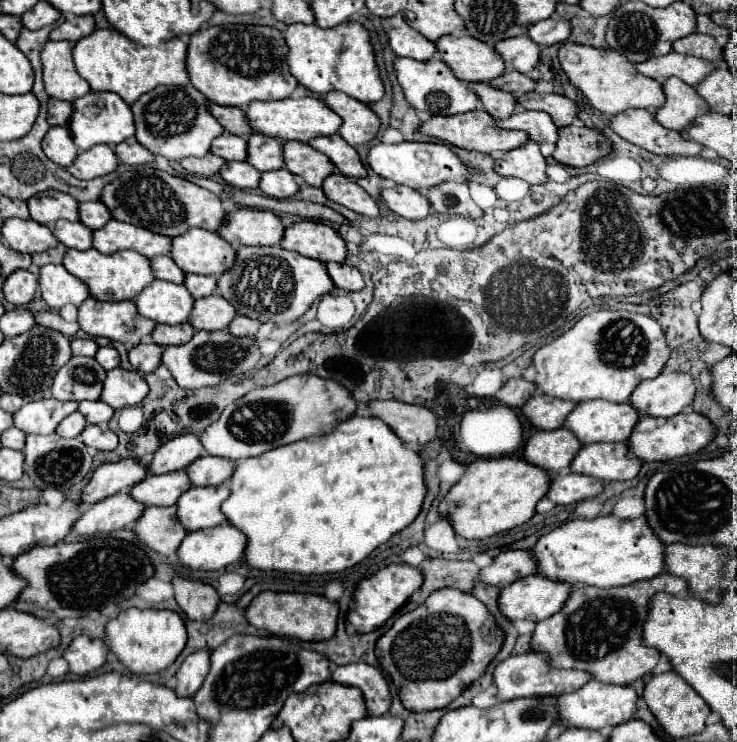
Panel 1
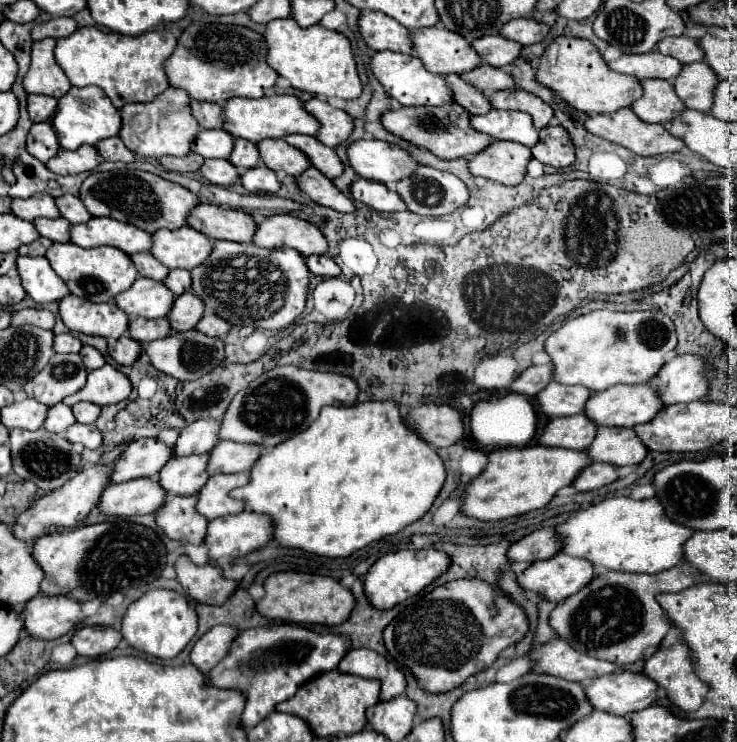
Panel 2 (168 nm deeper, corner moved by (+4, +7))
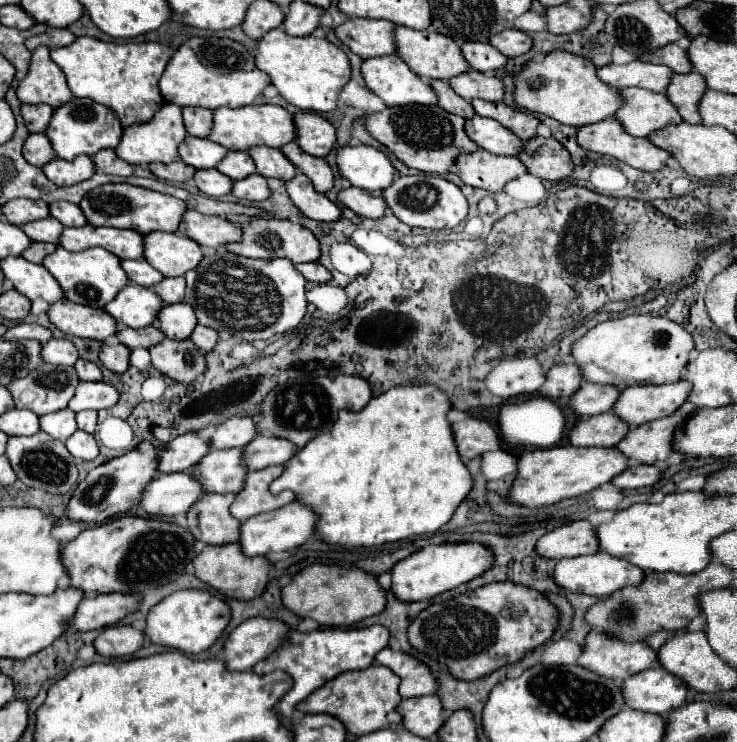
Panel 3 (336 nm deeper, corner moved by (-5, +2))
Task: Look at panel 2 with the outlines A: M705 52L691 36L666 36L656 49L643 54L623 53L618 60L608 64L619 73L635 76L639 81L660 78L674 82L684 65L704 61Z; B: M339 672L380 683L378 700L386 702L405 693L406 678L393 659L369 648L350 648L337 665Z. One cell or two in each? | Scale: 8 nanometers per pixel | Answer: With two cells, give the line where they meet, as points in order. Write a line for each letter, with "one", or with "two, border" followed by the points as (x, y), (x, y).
A: two, border (655, 49), (674, 56), (683, 65)
B: one

